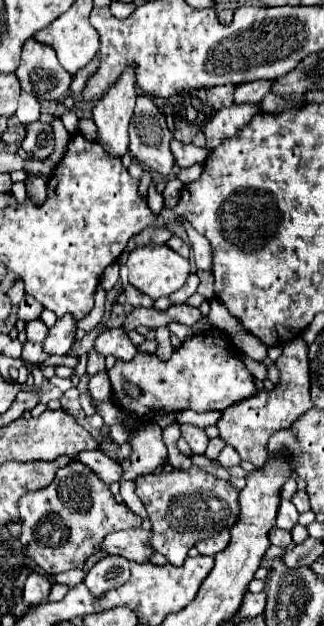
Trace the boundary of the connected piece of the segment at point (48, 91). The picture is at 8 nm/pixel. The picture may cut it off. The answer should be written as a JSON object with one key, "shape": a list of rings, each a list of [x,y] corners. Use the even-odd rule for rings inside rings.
{"shape":[[[29,38],[23,46],[17,78],[25,92],[35,94],[47,102],[61,102],[67,96],[71,74],[61,68],[53,48]]]}

